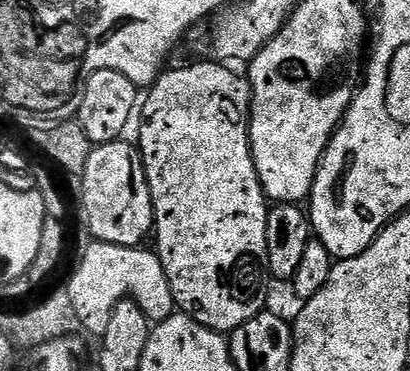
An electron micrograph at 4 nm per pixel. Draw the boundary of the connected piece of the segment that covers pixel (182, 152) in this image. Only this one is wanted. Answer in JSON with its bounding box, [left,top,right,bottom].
[136,61,272,333]

